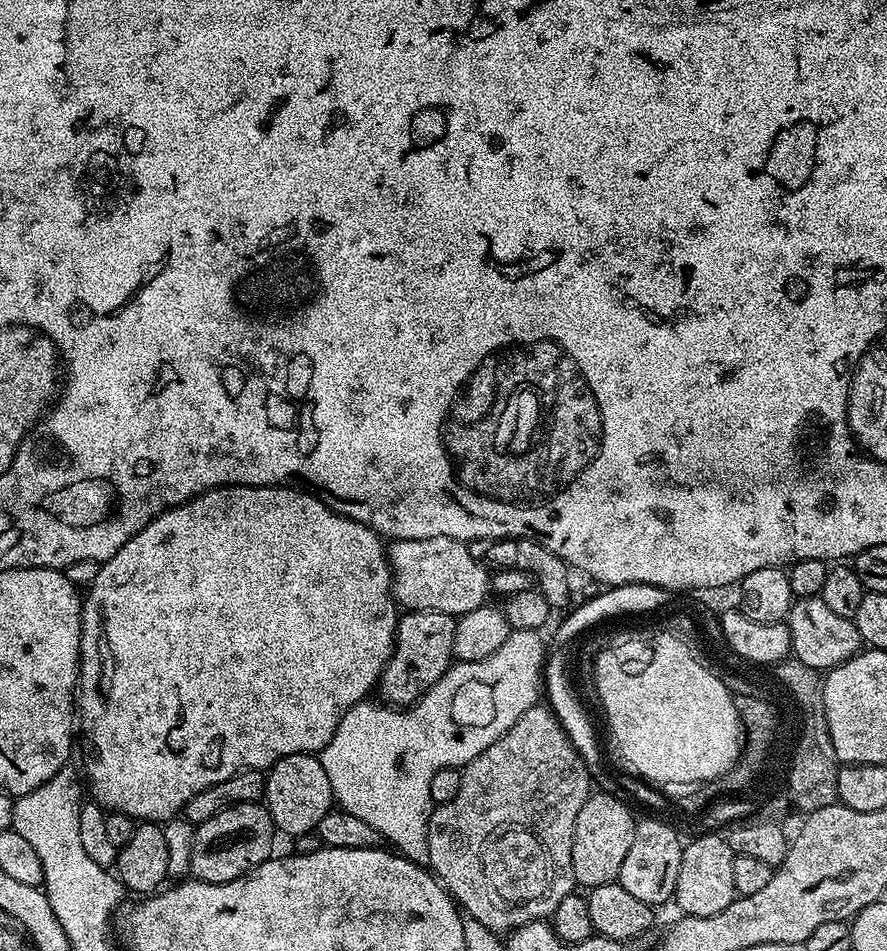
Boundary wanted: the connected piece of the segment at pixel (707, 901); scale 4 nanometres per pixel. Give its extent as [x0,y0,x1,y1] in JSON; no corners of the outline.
[674,834,738,916]

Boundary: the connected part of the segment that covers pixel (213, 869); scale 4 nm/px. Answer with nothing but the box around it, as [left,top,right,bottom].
[188,803,274,884]

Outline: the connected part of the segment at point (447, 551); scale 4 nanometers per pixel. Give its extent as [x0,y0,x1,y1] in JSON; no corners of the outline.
[386,536,490,618]

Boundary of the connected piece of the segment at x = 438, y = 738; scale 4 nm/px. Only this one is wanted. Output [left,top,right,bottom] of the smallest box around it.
[318,631,542,862]

